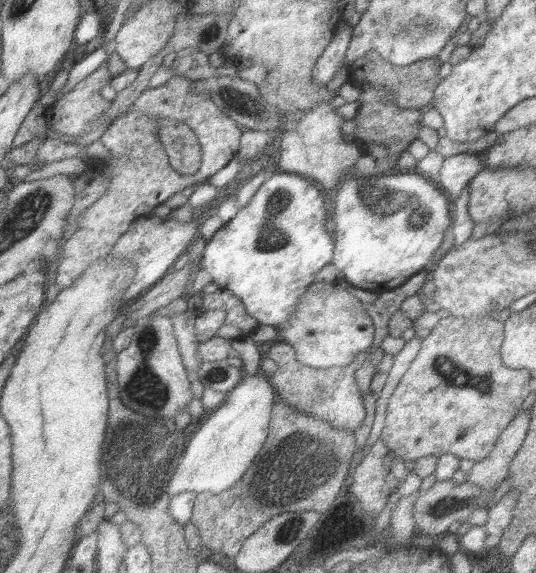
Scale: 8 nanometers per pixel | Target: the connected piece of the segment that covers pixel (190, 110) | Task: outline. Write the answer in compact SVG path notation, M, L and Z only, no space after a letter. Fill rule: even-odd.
M174 78L168 84L160 88L148 88L138 102L124 112L122 116L116 118L116 122L104 132L100 138L104 146L110 150L110 156L104 160L106 164L106 174L112 176L110 192L104 194L98 202L94 202L92 208L86 208L84 214L80 216L80 228L74 236L68 236L62 248L62 262L58 268L56 284L62 290L68 290L80 276L86 274L92 264L104 260L110 256L110 252L116 248L120 238L130 232L132 224L138 220L136 208L146 204L146 206L158 206L166 204L172 196L178 192L188 190L194 184L204 184L208 182L216 172L228 166L232 158L240 150L240 138L244 138L246 128L242 128L234 118L230 118L216 102L212 102L212 94L198 94L196 92L196 82L184 80L184 78ZM160 118L170 118L170 120L180 120L186 122L192 130L196 130L202 146L204 146L204 158L202 158L202 168L194 176L182 176L180 172L174 170L174 166L168 164L170 154L166 154L166 146L160 144L158 128L160 128Z

